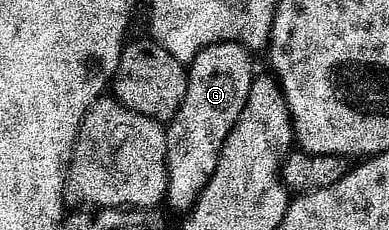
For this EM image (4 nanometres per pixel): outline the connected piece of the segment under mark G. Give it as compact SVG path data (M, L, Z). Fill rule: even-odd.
M229 43L210 49L191 64L184 106L166 129L169 136L166 201L169 206L193 210L214 176L226 139L234 131L250 99L254 80L251 57L244 46Z

